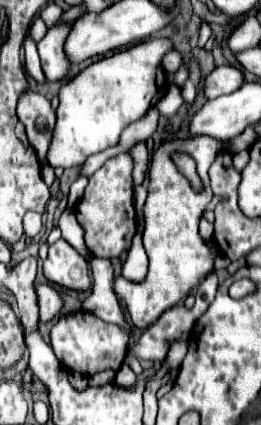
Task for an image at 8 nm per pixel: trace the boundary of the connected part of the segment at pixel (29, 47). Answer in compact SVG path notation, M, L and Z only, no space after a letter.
M26 36L24 42L22 42L22 48L24 48L24 66L26 66L26 72L28 72L36 82L44 82L46 78L42 76L36 42L34 42L30 36Z

